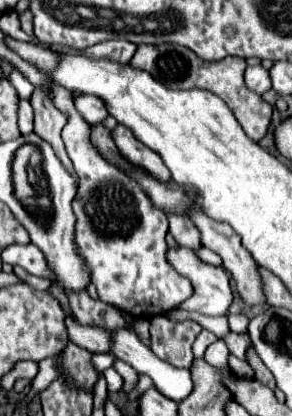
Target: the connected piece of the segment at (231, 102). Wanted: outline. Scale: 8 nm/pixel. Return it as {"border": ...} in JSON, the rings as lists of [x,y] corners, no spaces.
{"border":[[[161,43],[161,45],[139,45],[135,57],[131,59],[131,65],[137,69],[145,69],[149,75],[153,75],[153,79],[161,81],[169,89],[195,89],[197,87],[197,89],[207,89],[215,93],[229,105],[239,125],[253,141],[259,141],[267,133],[273,107],[267,101],[263,101],[257,93],[249,91],[247,85],[243,83],[243,73],[247,65],[245,65],[245,59],[241,57],[225,57],[221,61],[203,61],[191,49],[185,49],[181,45]]]}

